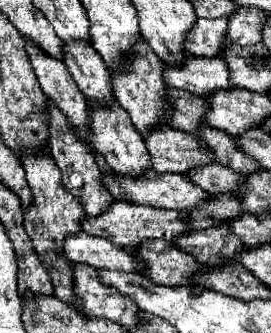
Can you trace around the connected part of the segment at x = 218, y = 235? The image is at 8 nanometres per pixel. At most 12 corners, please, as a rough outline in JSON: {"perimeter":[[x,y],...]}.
{"perimeter":[[227,225],[175,237],[203,265],[233,259],[243,243]]}

